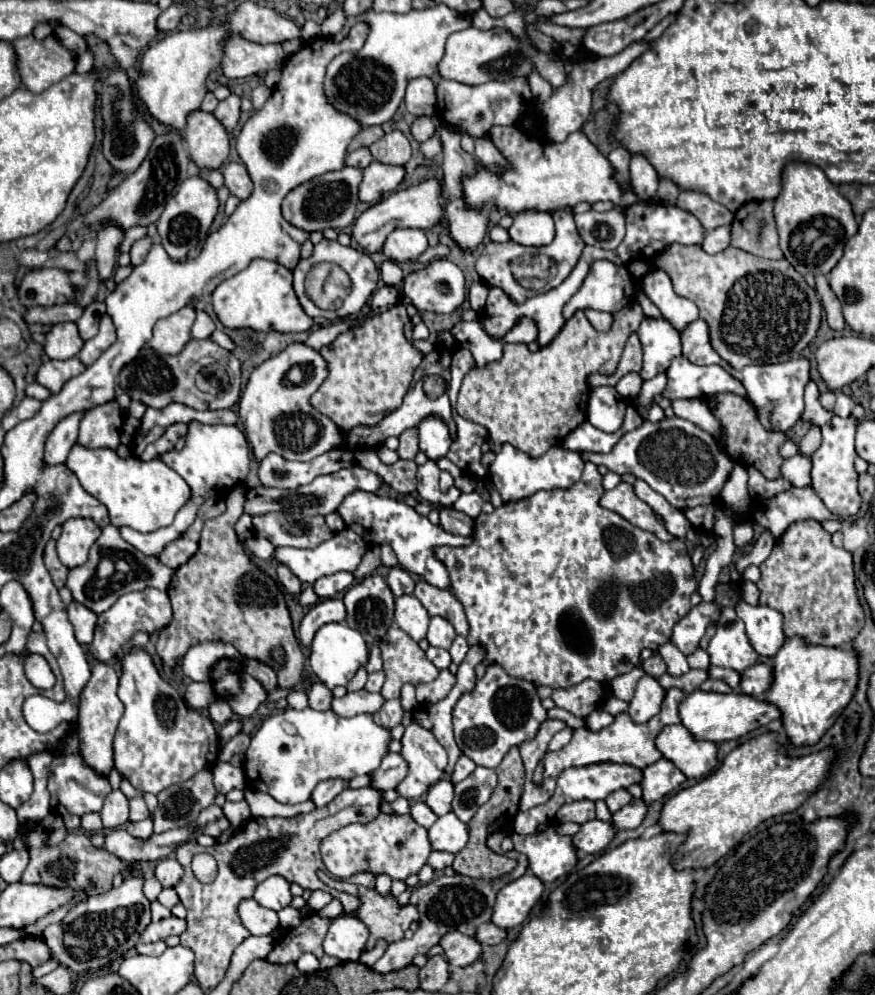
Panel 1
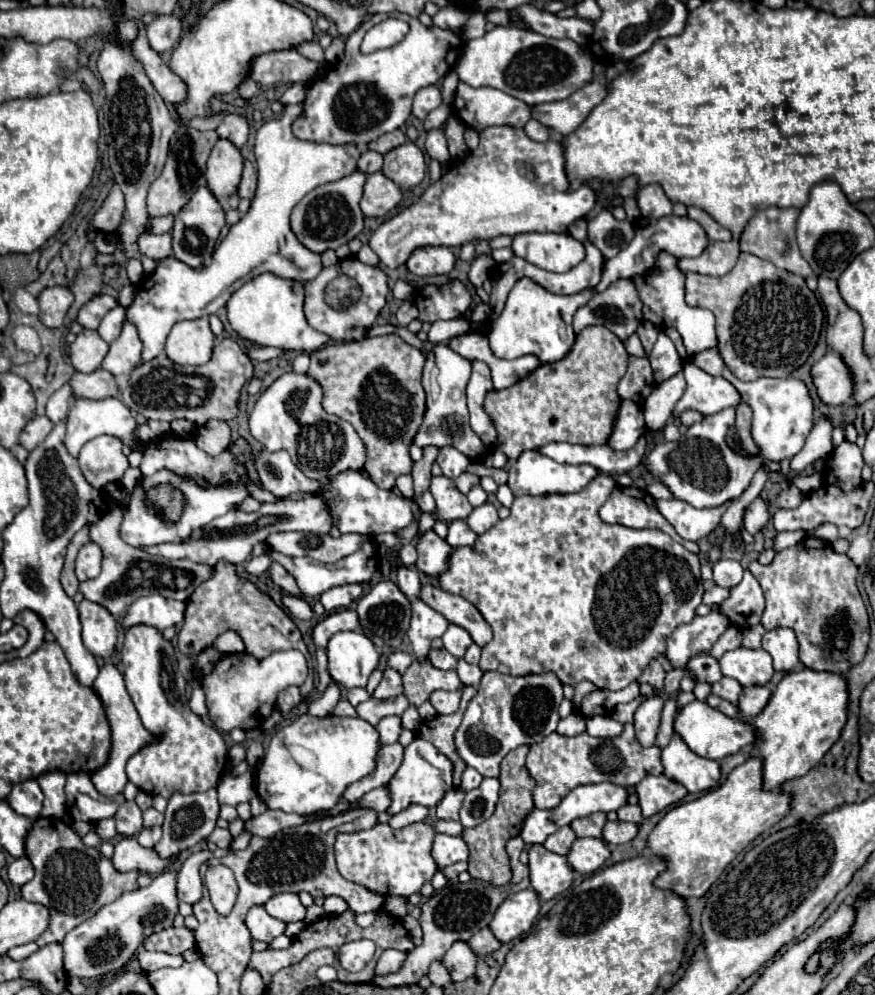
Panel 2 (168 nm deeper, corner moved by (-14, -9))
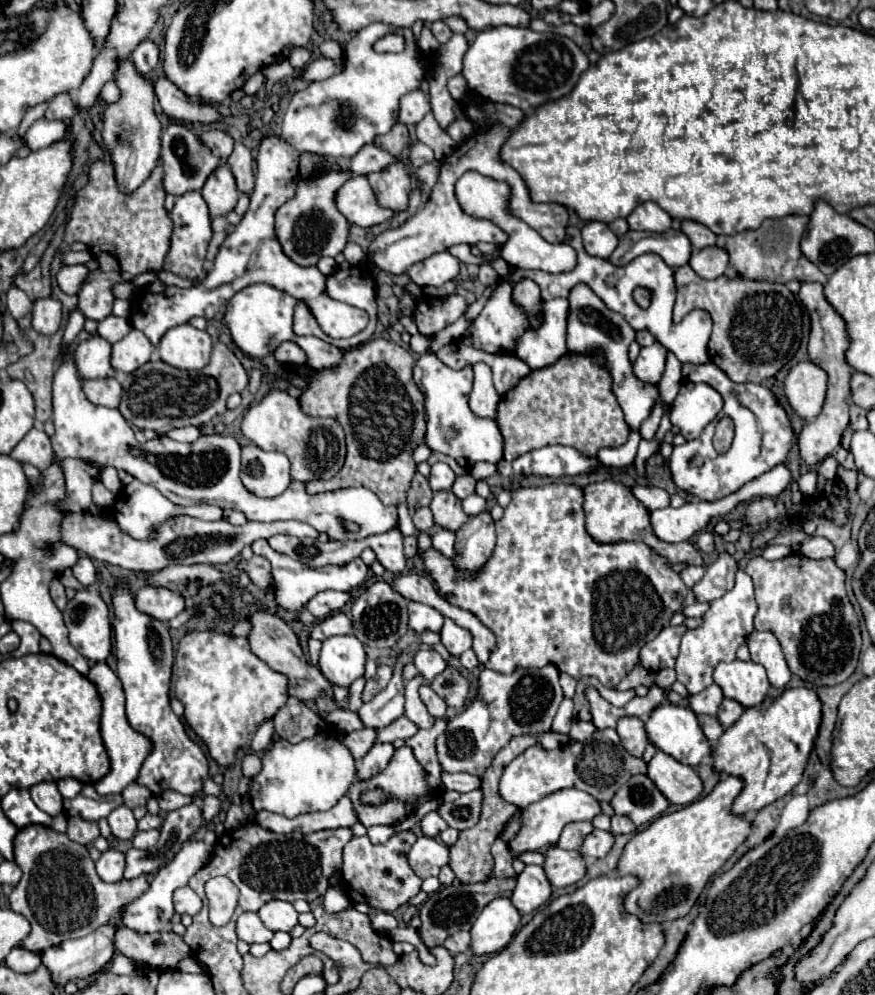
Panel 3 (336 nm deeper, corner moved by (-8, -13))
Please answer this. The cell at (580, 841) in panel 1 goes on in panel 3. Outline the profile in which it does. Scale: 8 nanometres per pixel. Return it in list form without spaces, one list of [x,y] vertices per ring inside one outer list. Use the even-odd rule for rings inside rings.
[[[553,846],[545,852],[543,870],[553,888],[565,888],[585,876],[585,862],[577,850],[569,852]]]

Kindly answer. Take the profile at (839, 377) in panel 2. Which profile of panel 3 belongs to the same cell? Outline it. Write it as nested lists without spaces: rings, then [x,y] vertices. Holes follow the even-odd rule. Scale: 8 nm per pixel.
[[[813,362],[795,364],[783,382],[787,404],[793,412],[805,422],[813,422],[821,412],[825,392],[827,392],[827,374]]]

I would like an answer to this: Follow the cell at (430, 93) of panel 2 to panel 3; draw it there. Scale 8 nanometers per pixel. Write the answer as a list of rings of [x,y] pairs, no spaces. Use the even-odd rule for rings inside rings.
[[[411,90],[399,102],[399,120],[403,124],[419,124],[429,110],[429,96],[421,90]]]

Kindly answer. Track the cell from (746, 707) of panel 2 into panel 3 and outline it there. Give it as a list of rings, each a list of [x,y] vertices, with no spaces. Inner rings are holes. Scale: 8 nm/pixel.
[[[725,698],[721,702],[721,710],[717,712],[717,720],[721,722],[723,728],[729,728],[729,726],[733,726],[733,722],[737,722],[737,718],[741,714],[743,714],[743,706],[739,702],[735,702],[735,700]]]

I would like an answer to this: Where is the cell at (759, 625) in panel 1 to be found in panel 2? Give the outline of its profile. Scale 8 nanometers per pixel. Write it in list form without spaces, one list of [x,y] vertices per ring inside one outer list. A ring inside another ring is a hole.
[[[775,628],[763,634],[763,650],[773,658],[773,668],[791,672],[799,666],[797,638],[791,628]]]

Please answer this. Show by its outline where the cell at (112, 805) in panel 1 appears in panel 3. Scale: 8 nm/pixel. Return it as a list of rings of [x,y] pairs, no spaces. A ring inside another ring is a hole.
[[[119,806],[109,814],[109,826],[115,838],[119,840],[131,840],[137,832],[137,820],[133,818],[133,812],[127,806]]]

